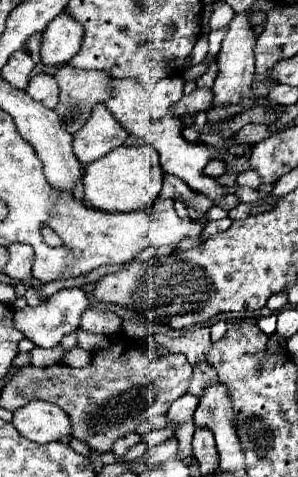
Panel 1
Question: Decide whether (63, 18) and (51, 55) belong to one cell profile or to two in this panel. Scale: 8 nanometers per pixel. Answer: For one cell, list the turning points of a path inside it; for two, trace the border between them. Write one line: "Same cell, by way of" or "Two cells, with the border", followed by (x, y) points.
Same cell, by way of (55, 37)

